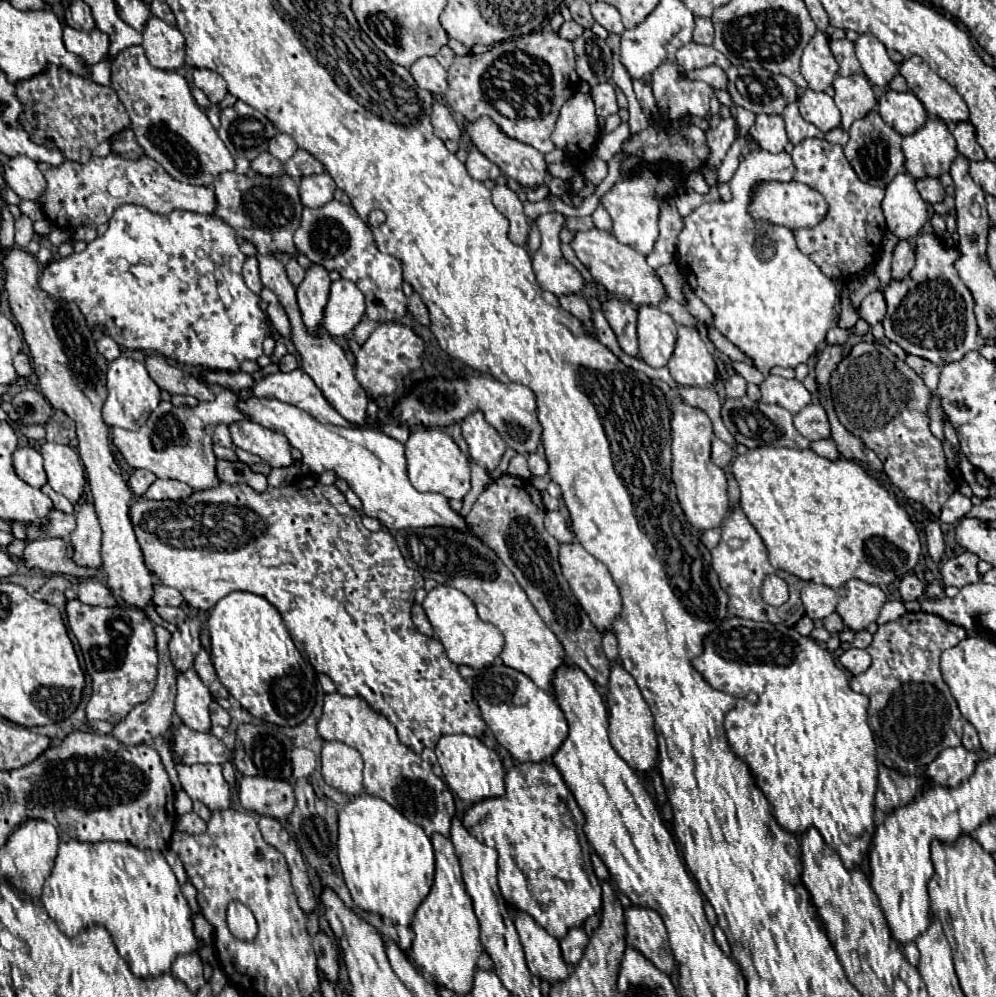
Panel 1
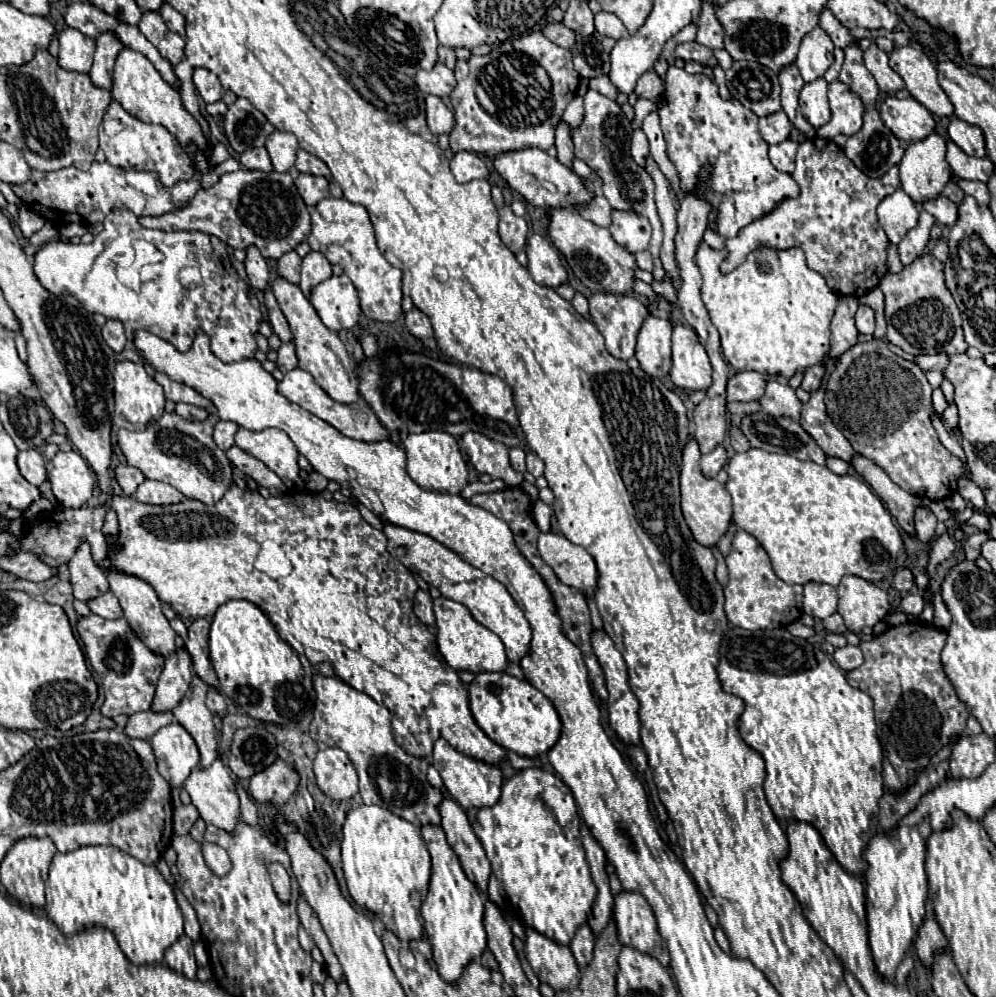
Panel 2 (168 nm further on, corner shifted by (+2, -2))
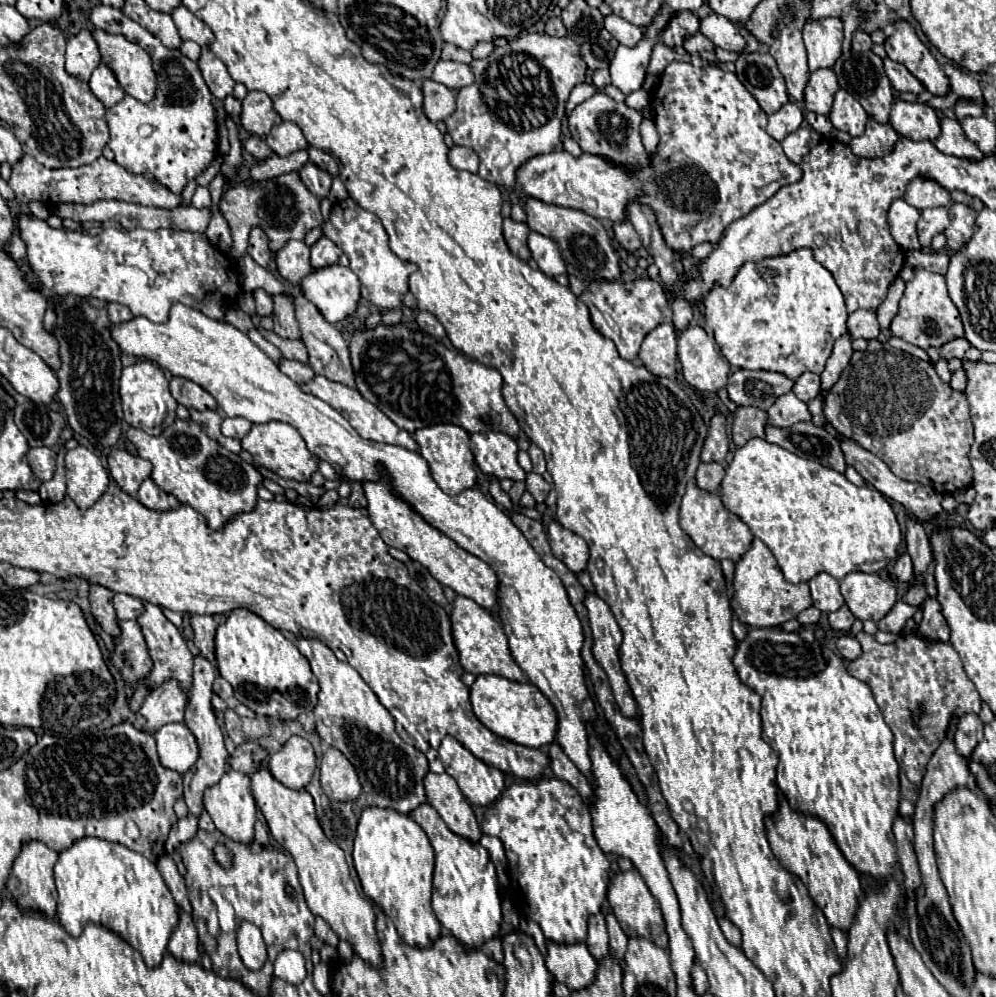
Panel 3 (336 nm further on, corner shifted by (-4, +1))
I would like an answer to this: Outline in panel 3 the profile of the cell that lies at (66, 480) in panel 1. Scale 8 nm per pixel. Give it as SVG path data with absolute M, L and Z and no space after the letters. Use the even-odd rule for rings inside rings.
M77 445L65 455L67 469L67 495L77 507L91 507L105 491L109 473L101 465L101 459L87 447Z

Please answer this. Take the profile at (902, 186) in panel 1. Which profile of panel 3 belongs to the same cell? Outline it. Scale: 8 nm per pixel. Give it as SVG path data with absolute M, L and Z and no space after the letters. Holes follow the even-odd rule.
M897 199L889 209L889 227L891 235L901 249L921 249L917 239L917 219L919 211L905 203L905 199Z

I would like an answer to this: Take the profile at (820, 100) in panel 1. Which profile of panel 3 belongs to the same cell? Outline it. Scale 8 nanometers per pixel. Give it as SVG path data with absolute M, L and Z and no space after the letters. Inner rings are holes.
M831 69L813 71L805 87L805 109L819 115L827 115L831 111L833 95L837 89L837 77Z

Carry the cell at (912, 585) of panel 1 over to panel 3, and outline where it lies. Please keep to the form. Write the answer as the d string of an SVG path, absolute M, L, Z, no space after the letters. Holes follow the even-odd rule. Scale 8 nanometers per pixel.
M907 553L899 555L893 571L895 571L895 577L897 577L899 581L907 581L907 583L913 581L913 563L911 563L911 557L909 557Z

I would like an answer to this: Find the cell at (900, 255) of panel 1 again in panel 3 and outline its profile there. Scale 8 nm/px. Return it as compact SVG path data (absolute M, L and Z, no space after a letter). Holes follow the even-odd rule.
M947 207L923 209L923 211L921 211L921 219L919 219L919 223L917 223L921 247L929 247L931 239L933 239L937 233L943 233L947 227L949 227L949 209L947 209Z

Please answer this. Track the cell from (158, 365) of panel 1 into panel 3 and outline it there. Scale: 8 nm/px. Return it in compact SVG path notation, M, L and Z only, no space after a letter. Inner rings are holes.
M173 377L171 395L175 397L177 403L185 405L187 409L201 409L201 411L217 409L217 401L213 399L213 395L209 395L201 385L183 377Z

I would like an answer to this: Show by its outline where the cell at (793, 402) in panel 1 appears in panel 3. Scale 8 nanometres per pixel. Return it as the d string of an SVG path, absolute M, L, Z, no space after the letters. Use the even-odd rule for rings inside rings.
M793 391L781 395L767 413L769 413L769 423L773 427L783 427L783 429L799 421L811 421L811 413L807 405Z

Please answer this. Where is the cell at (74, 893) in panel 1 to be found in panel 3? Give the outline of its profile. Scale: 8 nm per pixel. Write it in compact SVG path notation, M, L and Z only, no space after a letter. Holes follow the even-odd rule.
M83 837L59 853L55 885L59 891L57 917L69 935L79 937L89 921L99 923L137 949L147 967L157 967L161 963L171 931L179 921L179 907L155 863L121 843Z

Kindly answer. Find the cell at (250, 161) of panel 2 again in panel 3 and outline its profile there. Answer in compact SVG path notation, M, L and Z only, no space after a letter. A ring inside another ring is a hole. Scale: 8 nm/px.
M251 135L249 139L245 139L245 143L243 143L243 147L255 157L255 159L267 159L273 151L269 149L269 145L265 143L265 139L263 137L257 137L257 135Z

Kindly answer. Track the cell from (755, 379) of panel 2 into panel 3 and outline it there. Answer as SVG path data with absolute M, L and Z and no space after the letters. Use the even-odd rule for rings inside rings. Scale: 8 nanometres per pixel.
M747 371L731 373L727 383L729 399L741 407L757 407L767 411L777 397L789 393L793 381L773 371Z

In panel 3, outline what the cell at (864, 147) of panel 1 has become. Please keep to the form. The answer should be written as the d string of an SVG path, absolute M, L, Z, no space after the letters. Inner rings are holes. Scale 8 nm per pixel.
M869 119L865 133L861 137L851 139L849 147L859 157L875 159L875 157L885 157L887 153L891 153L897 139L899 139L899 135L895 133L895 129L891 125L883 125L883 123Z

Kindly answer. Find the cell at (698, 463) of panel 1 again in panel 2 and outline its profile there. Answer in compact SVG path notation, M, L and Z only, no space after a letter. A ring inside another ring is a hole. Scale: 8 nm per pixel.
M691 438L683 448L683 464L681 464L681 510L687 526L691 528L695 540L703 546L713 546L725 534L731 520L731 496L727 488L715 478L703 476L699 468L699 444Z

